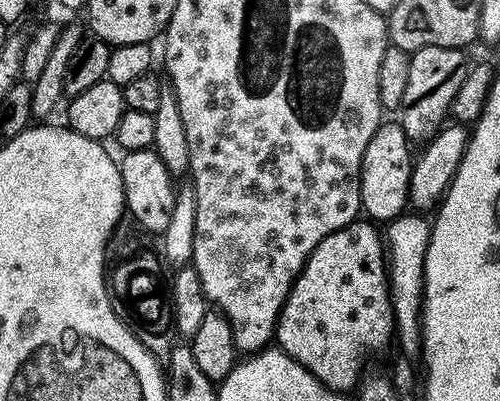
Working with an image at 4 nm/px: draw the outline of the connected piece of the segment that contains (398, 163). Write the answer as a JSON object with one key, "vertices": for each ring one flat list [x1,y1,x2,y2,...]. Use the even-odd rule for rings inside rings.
{"vertices":[[383,121,376,132,372,132,372,140,368,140,368,148,364,148,364,160,360,168,361,213,367,219,385,224,401,216,407,209,410,201,410,177,415,160,410,149,412,143,404,132,401,121]]}

